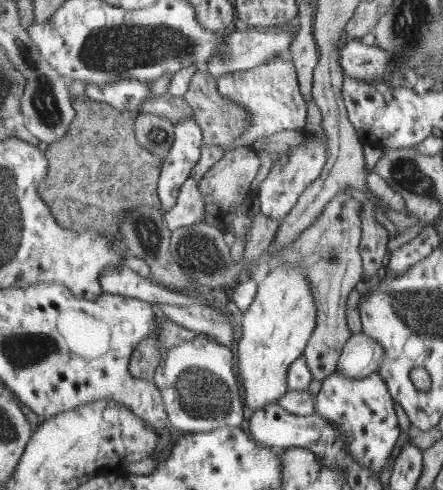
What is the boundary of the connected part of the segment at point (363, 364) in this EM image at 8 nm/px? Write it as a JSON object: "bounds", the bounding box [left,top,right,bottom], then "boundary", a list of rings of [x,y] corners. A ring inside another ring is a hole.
{"bounds":[337,333,384,379],"boundary":[[[358,333],[343,347],[337,370],[350,379],[366,379],[380,371],[384,357],[383,344],[369,337],[369,334]]]}

